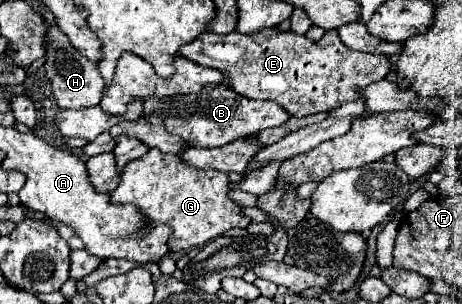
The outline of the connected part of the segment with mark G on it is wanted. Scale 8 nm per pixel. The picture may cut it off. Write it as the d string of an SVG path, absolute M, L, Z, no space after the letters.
M149 149L143 157L125 165L121 171L121 181L109 197L111 201L135 205L145 215L147 225L169 225L173 231L169 237L169 251L177 253L189 251L191 247L201 247L233 227L249 225L249 219L241 215L241 207L231 201L227 193L227 173L195 169L179 161L177 155L163 155L159 149Z

